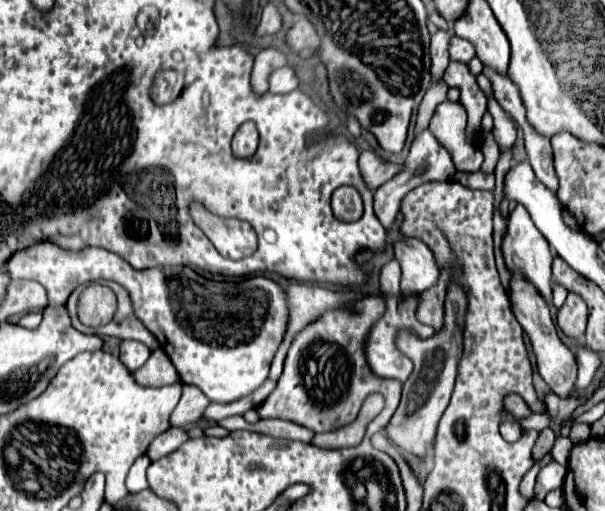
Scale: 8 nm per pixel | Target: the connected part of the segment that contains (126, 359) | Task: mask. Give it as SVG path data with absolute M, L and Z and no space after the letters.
M123 341L121 343L121 361L125 363L127 369L135 371L139 369L147 359L149 359L149 347L139 343L139 341Z

